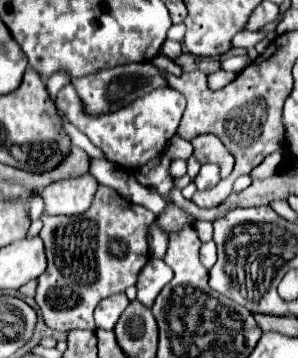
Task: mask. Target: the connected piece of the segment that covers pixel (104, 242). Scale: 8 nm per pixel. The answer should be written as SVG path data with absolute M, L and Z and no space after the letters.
M99 184L95 200L83 216L47 216L45 214L45 216L41 216L41 220L43 220L41 238L45 242L49 266L39 276L35 300L41 308L43 320L49 328L63 330L63 332L69 332L75 328L95 330L95 322L93 322L95 306L103 298L107 298L111 294L125 292L129 286L133 286L137 282L139 270L147 264L147 260L149 260L147 228L155 222L155 214L143 206L137 206L137 204L125 200L113 188Z

